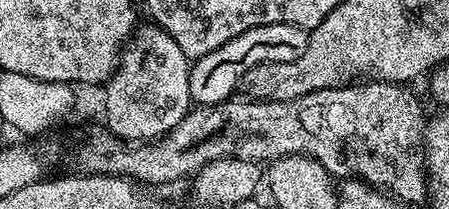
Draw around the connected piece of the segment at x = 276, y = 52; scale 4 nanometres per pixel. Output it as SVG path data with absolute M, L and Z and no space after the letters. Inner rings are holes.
M265 24L246 30L221 48L203 58L194 59L190 67L191 96L200 107L210 108L226 103L236 93L248 67L263 62L292 62L305 52L308 31L289 24ZM232 93L232 94L231 94ZM231 94L231 95L230 95Z

